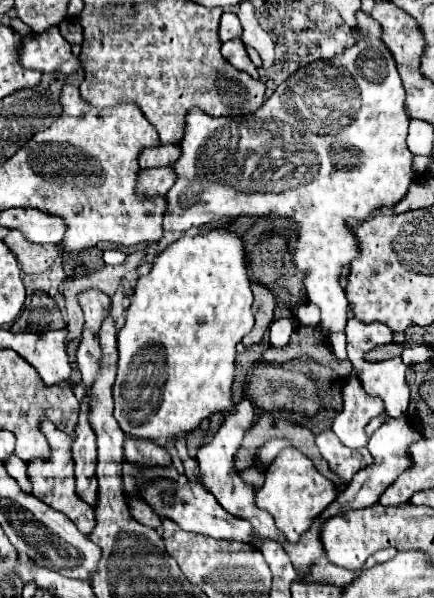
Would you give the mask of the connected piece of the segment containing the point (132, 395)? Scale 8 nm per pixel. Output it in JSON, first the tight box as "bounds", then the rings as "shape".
{"bounds":[113,228,253,446],"shape":[[[213,228],[205,234],[197,234],[197,236],[189,236],[183,234],[177,242],[169,244],[161,254],[155,256],[153,260],[153,268],[147,276],[141,276],[137,280],[135,292],[131,296],[131,300],[135,300],[135,308],[129,306],[127,310],[127,322],[121,328],[121,332],[117,334],[117,348],[119,348],[119,360],[117,360],[117,378],[113,384],[113,398],[115,398],[115,418],[121,426],[123,432],[137,436],[137,438],[149,438],[155,440],[161,446],[167,446],[169,440],[177,438],[183,432],[189,432],[193,428],[199,426],[199,422],[203,418],[207,418],[213,412],[225,412],[225,410],[233,410],[233,402],[231,402],[231,382],[233,382],[233,362],[236,358],[236,345],[239,340],[251,332],[253,328],[253,292],[251,292],[251,280],[249,280],[249,270],[247,270],[247,262],[245,262],[245,240],[227,230],[227,228]]]}

